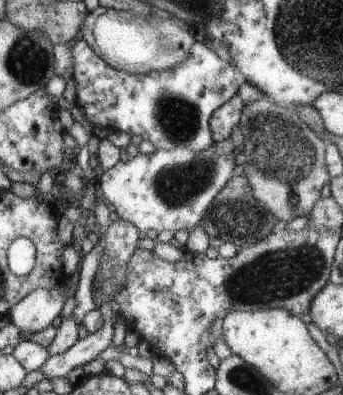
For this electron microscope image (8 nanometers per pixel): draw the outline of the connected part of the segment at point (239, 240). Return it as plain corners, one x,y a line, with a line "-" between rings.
243,174
232,179
218,193
214,205
208,209
203,227
210,238
218,238
223,243
233,243
239,249
265,239
274,231
274,225
277,221
278,218
252,196
249,180

